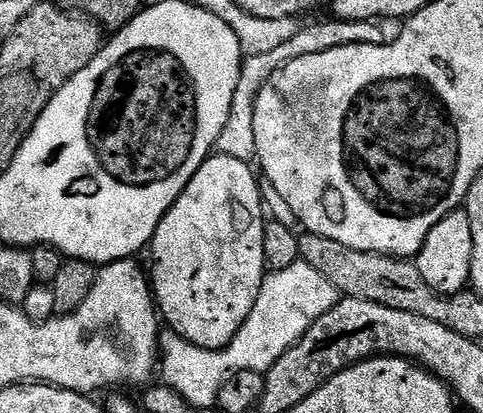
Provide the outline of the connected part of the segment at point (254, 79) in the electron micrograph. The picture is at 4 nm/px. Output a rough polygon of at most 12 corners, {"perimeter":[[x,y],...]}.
{"perimeter":[[403,22],[303,24],[281,47],[243,56],[217,152],[253,162],[256,99],[292,59],[391,45]]}

